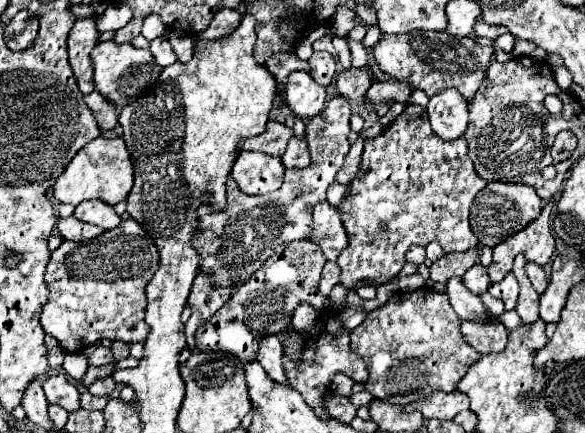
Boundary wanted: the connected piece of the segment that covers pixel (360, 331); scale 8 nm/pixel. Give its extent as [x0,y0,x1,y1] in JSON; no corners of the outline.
[352,287,480,407]

